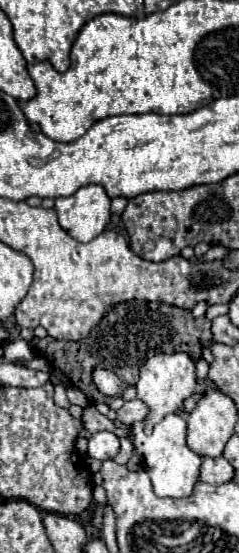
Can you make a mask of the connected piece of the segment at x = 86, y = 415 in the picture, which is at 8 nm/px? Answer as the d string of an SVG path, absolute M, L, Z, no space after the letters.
M95 405L85 407L85 411L83 411L81 417L81 422L83 427L91 433L113 431L113 433L117 433L117 435L129 435L129 429L127 429L127 427L117 429L117 427L113 425L113 421L107 419L107 415L101 415L101 413L95 409Z

